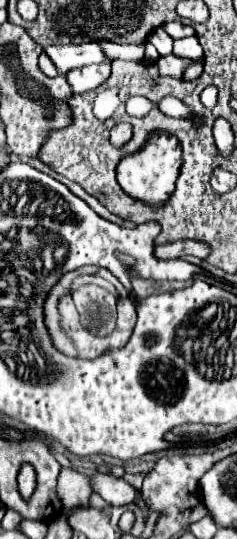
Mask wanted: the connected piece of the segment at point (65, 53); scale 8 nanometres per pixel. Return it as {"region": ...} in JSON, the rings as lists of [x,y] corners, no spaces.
{"region":[[[88,42],[88,44],[96,44],[96,54],[94,48],[86,44],[70,44],[70,46],[49,46],[44,52],[52,58],[52,62],[56,64],[59,74],[66,74],[72,68],[84,66],[84,64],[100,64],[100,62],[110,62],[108,56],[104,54],[104,50],[100,48],[100,42]]]}

